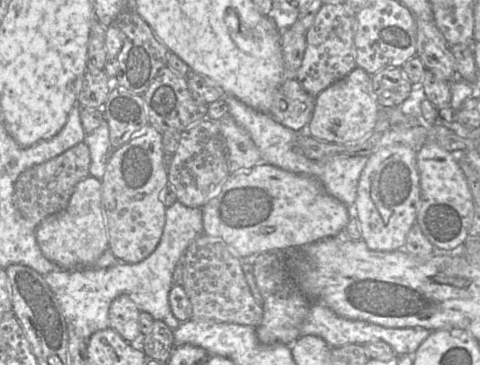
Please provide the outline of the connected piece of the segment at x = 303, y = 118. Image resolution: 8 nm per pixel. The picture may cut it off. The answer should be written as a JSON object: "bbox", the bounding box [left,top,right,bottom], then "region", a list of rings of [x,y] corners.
{"bbox":[269,78,316,131],"region":[[[295,78],[285,79],[274,92],[269,114],[275,121],[294,131],[310,122],[316,97],[307,93]]]}

